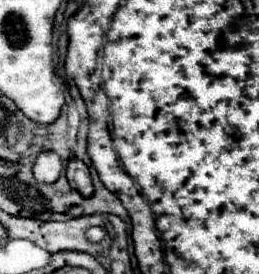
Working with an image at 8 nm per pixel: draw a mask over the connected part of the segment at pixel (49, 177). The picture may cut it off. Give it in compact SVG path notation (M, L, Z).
M41 152L33 166L35 178L45 184L53 184L61 176L61 170L63 170L61 158L55 152Z

